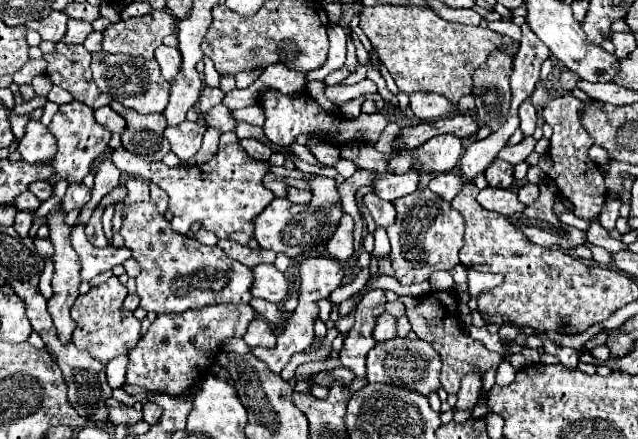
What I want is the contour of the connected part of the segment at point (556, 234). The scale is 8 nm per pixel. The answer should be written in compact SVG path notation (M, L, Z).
M542 182L538 200L526 206L522 214L512 218L512 224L520 228L538 246L552 248L556 244L562 250L574 250L576 246L586 244L586 232L574 226L566 226L558 220L552 210L556 198L556 190L550 184Z

